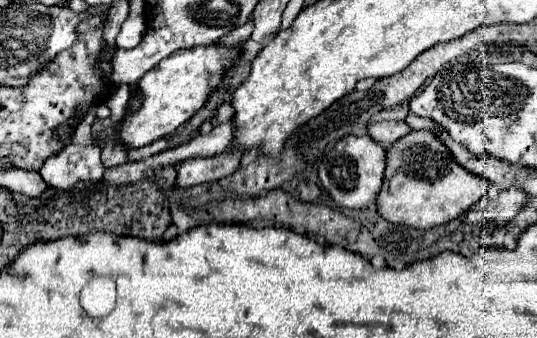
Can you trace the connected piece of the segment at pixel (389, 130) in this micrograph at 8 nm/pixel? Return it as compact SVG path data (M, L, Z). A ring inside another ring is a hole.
M382 120L368 124L368 134L384 148L392 146L398 138L406 136L410 132L410 126L406 122L396 122L396 120Z

